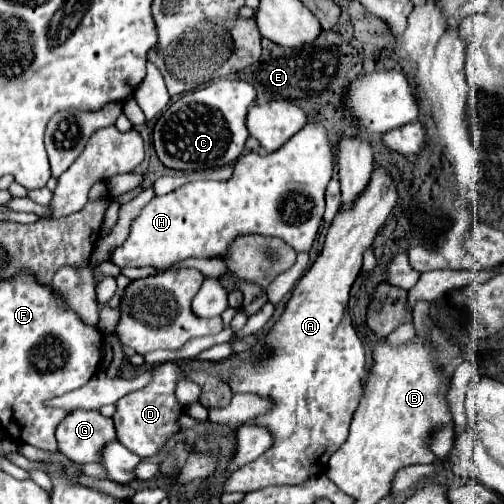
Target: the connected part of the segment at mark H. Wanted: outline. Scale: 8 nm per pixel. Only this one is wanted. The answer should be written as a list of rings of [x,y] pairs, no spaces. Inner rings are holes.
[[[310,120],[292,140],[288,140],[276,152],[266,156],[260,156],[256,152],[240,156],[234,164],[232,178],[226,182],[214,182],[214,180],[188,182],[166,196],[152,198],[152,202],[140,212],[140,218],[136,218],[136,222],[132,224],[128,240],[118,250],[112,252],[112,262],[122,268],[154,266],[158,270],[168,270],[174,262],[184,258],[224,258],[230,244],[238,236],[246,234],[278,236],[298,254],[310,252],[318,226],[324,216],[324,192],[332,178],[332,170],[334,170],[334,158],[328,132],[322,124]]]

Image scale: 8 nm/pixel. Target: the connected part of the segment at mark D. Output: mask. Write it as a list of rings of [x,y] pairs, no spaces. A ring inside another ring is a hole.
[[[166,362],[160,366],[154,366],[154,378],[152,382],[138,392],[132,392],[116,402],[116,412],[112,416],[114,428],[116,428],[116,438],[134,454],[140,458],[156,454],[168,438],[172,438],[176,432],[180,432],[178,418],[182,414],[182,408],[178,406],[178,400],[174,396],[176,382],[184,376],[182,368],[178,364]]]

